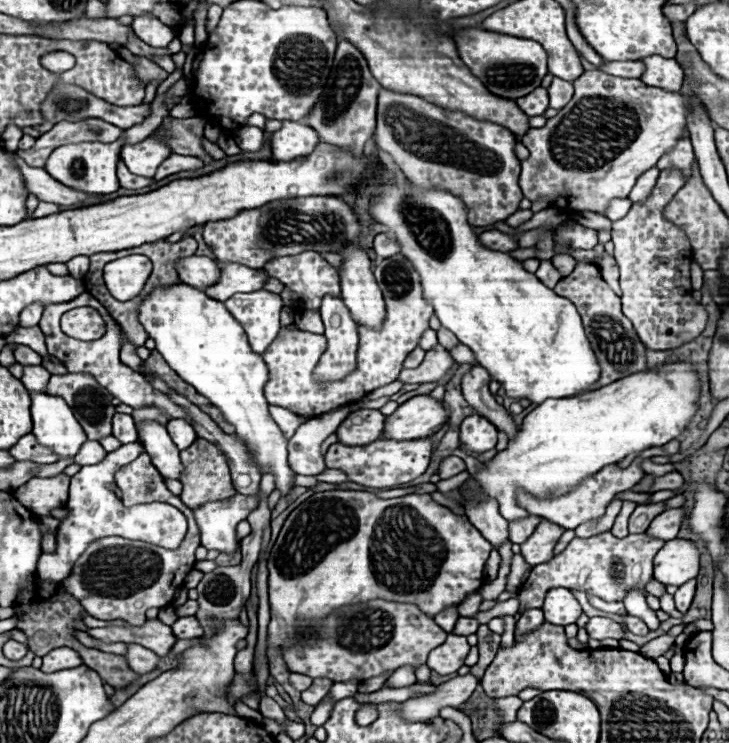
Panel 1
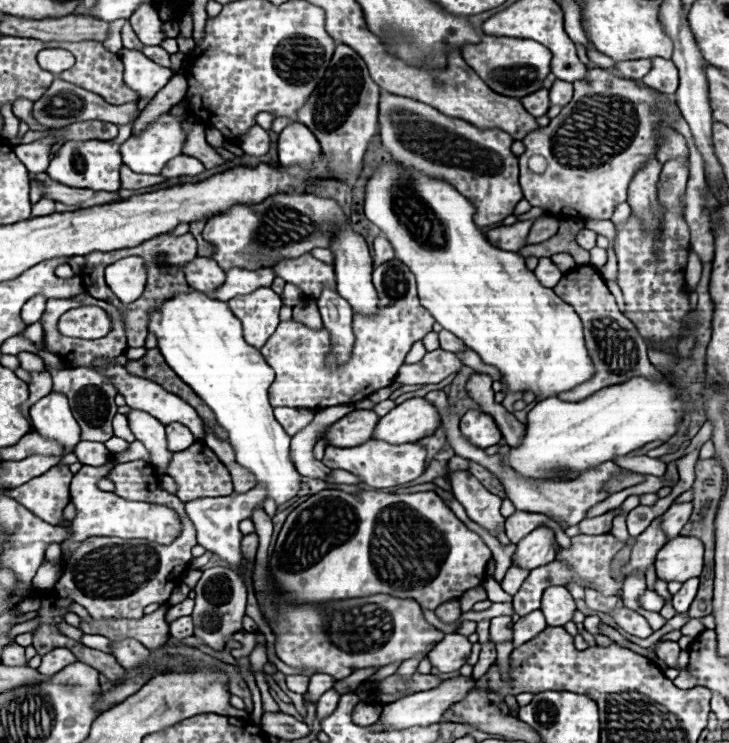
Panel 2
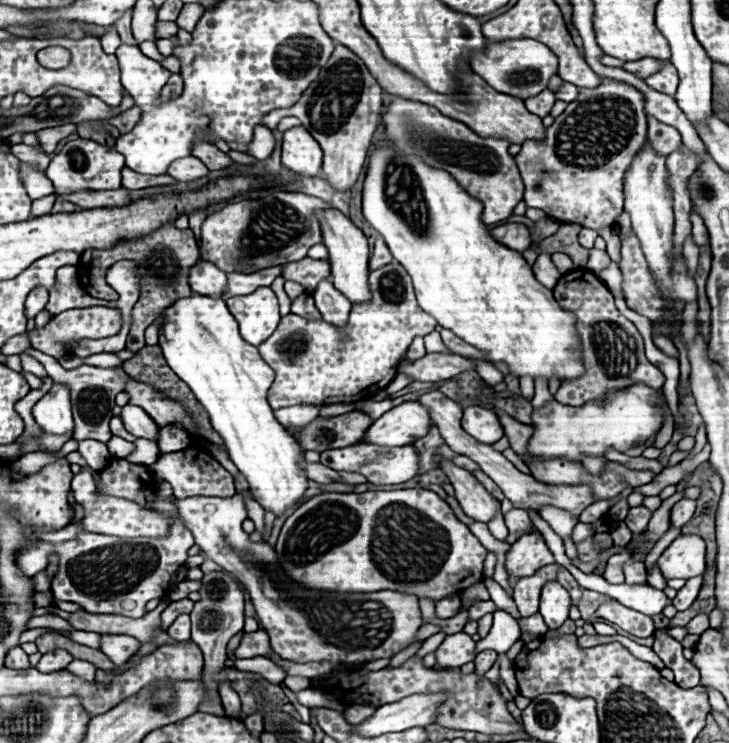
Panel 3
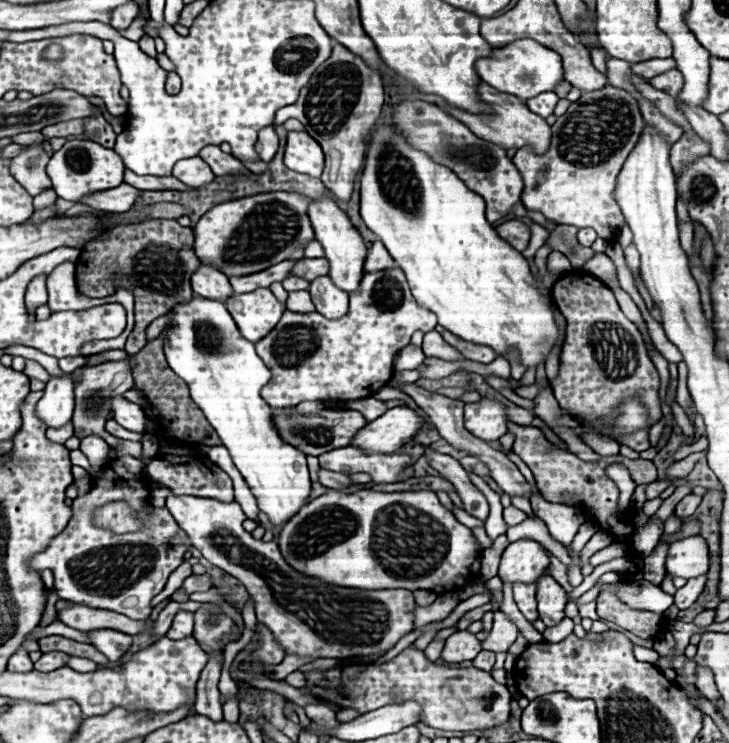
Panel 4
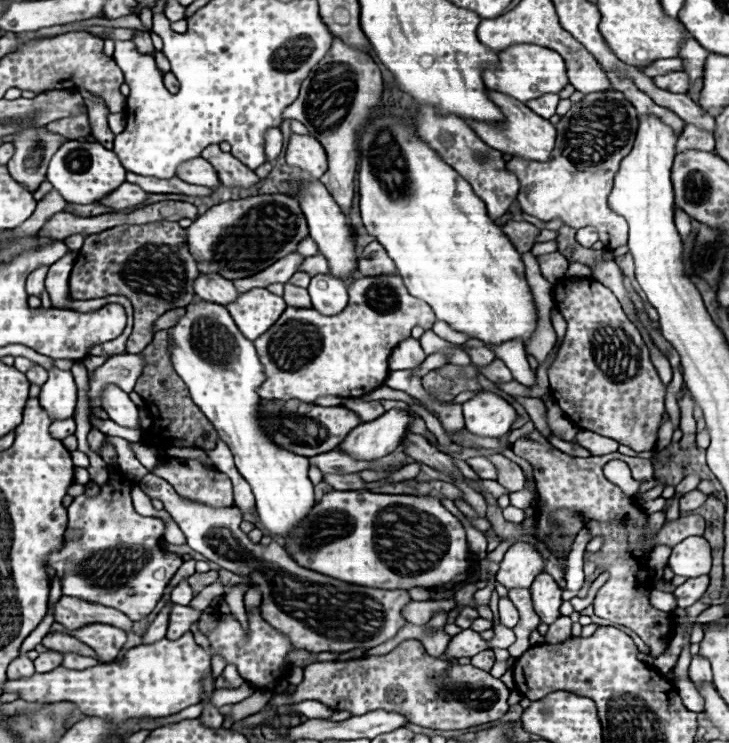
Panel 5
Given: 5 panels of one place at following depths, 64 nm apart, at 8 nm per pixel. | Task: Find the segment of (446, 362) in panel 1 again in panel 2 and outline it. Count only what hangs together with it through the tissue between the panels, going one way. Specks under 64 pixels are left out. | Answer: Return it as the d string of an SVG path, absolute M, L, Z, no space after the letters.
M442 348L434 352L426 352L426 356L418 364L406 364L400 368L396 382L400 384L438 384L446 376L458 372L464 364L456 358L454 352L446 352Z

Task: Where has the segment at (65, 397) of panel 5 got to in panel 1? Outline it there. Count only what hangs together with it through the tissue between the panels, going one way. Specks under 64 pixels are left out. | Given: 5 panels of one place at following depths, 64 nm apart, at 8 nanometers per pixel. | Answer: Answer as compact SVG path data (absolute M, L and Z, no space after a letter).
M30 392L32 398L32 434L36 440L50 448L58 460L74 458L86 442L86 434L74 418L68 404L58 396Z

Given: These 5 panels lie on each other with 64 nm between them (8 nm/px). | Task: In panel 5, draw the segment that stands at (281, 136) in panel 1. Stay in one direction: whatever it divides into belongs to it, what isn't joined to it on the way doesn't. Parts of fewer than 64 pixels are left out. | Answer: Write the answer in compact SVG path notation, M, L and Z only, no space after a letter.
M292 134L288 148L286 148L286 162L292 168L308 172L312 178L320 178L326 168L326 152L320 146L320 142L312 136L302 136L302 134Z

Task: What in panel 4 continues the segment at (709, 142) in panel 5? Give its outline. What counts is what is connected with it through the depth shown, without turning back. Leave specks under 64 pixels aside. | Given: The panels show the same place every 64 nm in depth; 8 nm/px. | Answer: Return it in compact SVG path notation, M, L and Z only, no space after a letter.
M684 134L670 150L670 164L672 164L674 174L678 176L684 168L688 168L688 164L692 160L696 160L708 152L710 152L710 146L702 138L698 138L696 134L692 134L692 136Z

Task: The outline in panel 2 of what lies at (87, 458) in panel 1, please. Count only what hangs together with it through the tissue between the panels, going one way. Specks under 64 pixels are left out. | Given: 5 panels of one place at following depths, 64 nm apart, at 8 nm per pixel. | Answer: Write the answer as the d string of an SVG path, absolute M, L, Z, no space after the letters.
M82 440L74 448L74 454L78 456L80 464L88 464L88 466L100 466L110 456L110 452L102 442L88 442L88 440Z

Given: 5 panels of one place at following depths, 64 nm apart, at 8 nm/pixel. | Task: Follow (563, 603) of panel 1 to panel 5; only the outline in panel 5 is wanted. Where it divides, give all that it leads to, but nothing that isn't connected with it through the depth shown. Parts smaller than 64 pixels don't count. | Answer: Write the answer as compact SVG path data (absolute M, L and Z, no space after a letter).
M542 572L536 576L530 590L532 590L534 610L540 616L540 620L544 624L552 624L554 620L558 620L560 604L562 604L562 588L554 582L554 578L550 574Z

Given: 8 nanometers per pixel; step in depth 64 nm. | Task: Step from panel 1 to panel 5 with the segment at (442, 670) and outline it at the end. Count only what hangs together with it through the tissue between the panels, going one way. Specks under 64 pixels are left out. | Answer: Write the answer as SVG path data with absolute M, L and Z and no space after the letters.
M462 630L460 634L450 638L446 656L448 658L472 658L476 656L476 652L482 652L482 650L488 650L486 640L482 640L480 634L474 630Z

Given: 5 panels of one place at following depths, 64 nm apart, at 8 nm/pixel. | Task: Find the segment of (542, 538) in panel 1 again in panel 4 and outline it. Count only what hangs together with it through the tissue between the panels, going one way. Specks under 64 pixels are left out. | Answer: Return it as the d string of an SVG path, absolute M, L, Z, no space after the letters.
M524 538L518 542L512 542L500 562L500 572L498 576L508 582L534 582L542 570L550 564L550 558L542 544Z

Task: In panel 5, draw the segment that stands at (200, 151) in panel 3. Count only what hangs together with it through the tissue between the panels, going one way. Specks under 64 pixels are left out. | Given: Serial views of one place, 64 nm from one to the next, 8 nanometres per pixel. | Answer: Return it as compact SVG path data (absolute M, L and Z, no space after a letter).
M218 146L204 148L202 158L214 166L214 170L224 186L250 188L260 180L250 168L244 168L244 164L240 164L240 160L236 160L232 154L222 152Z

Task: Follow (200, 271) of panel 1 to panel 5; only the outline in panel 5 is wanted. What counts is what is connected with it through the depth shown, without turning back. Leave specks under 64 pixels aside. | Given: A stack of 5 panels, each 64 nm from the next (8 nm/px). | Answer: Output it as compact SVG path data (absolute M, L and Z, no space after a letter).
M216 272L200 274L194 280L194 290L200 300L216 302L216 304L230 304L238 298L238 292L230 280L224 280L224 276L216 276Z

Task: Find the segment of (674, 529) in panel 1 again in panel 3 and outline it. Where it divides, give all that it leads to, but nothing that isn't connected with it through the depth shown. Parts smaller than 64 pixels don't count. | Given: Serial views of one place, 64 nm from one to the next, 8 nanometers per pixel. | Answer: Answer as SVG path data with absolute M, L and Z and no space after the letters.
M680 500L672 506L672 512L670 512L670 526L672 528L682 528L692 516L694 516L694 510L696 510L696 500Z

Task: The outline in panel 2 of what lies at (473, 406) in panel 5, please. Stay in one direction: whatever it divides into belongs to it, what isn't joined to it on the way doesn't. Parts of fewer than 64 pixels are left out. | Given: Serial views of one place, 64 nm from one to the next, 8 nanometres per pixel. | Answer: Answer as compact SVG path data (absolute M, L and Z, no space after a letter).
M468 410L462 416L460 432L466 436L466 440L470 440L476 448L482 448L482 450L498 444L498 440L502 438L494 420L480 410Z

